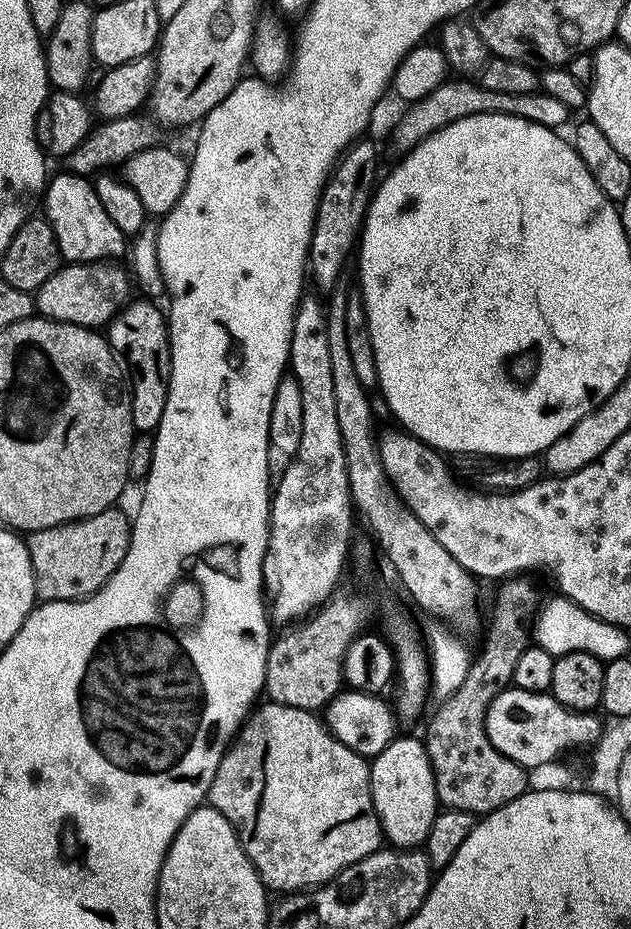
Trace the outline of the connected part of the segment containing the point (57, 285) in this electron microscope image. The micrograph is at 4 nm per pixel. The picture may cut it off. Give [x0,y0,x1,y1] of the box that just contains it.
[34,260,134,330]

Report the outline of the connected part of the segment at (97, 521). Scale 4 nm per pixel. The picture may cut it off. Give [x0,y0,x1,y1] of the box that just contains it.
[31,506,132,600]

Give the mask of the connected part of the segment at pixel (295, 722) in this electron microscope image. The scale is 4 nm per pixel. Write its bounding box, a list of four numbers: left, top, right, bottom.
[207,704,385,894]

